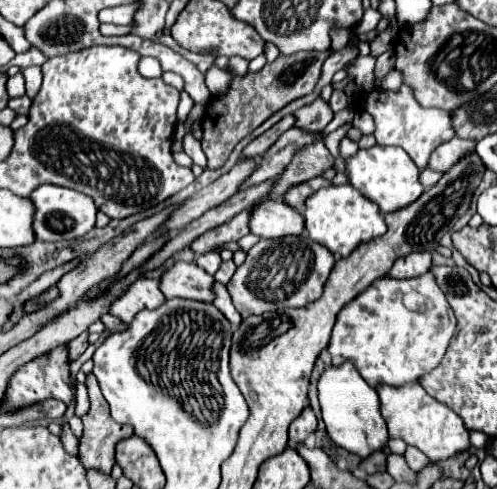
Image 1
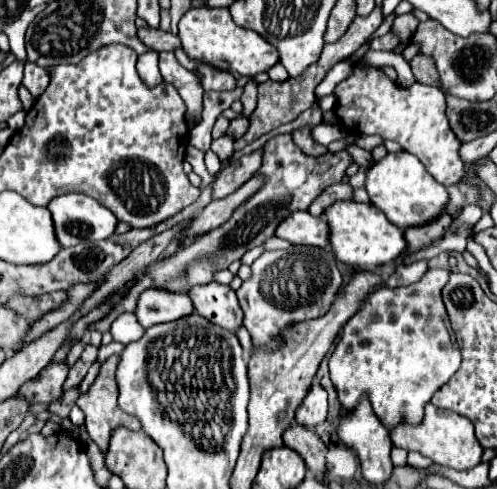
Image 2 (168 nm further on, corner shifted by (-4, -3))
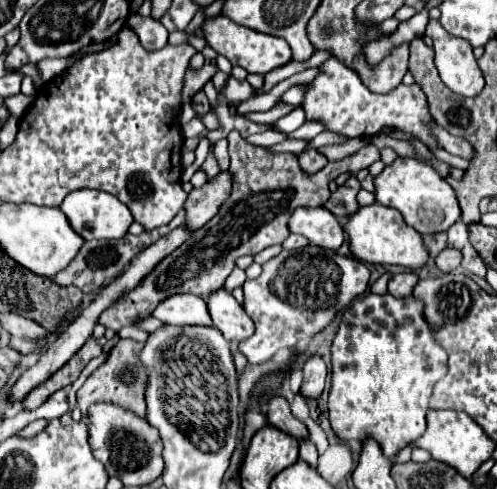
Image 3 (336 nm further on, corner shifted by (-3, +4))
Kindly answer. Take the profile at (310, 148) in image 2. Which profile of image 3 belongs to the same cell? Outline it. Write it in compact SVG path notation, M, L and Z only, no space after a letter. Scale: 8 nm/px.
M314 147L298 153L298 161L300 161L300 167L306 173L316 173L316 171L320 171L328 163L328 159L318 149L314 149Z

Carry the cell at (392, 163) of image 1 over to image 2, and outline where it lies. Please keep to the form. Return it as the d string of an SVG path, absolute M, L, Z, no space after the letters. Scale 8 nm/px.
M409 152L387 154L383 160L375 162L371 170L367 170L365 190L369 192L371 202L385 212L385 216L397 224L399 228L417 228L437 220L449 206L449 194L443 184L433 180L433 176L425 170L425 166Z

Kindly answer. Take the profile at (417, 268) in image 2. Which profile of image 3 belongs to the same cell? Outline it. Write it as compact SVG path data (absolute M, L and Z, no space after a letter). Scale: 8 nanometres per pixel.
M402 271L402 273L396 273L390 277L388 281L388 291L394 295L394 297L406 297L408 293L412 293L414 285L418 283L418 275L412 273L412 271Z

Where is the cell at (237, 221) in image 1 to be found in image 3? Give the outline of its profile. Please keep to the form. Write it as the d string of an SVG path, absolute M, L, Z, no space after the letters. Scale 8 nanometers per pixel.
M238 131L228 133L228 151L230 171L234 173L234 189L222 203L216 217L196 229L188 241L164 257L164 261L160 261L156 269L152 269L152 273L148 273L144 281L136 285L136 289L130 289L120 301L112 303L98 317L98 325L120 331L124 325L132 325L138 317L148 317L152 309L168 295L192 293L206 297L208 293L220 289L226 277L232 273L238 257L254 255L260 249L282 243L288 237L290 231L286 223L296 207L322 207L330 197L328 183L332 179L352 169L358 173L380 159L374 145L364 145L360 151L344 157L342 161L330 161L324 169L320 169L320 173L304 173L294 153L274 153L270 147L250 145L240 137Z

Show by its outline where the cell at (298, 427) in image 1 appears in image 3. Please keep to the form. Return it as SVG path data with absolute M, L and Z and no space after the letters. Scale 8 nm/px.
M316 355L304 363L304 381L300 387L300 395L306 399L320 399L324 391L324 379L326 379L326 365Z

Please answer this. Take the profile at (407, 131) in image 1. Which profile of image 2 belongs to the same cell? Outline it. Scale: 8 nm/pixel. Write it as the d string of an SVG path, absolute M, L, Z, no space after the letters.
M359 60L353 64L351 74L337 84L333 94L335 112L345 130L353 134L377 134L401 144L403 150L415 154L427 172L443 186L453 186L463 178L465 164L459 158L461 142L449 128L445 96L435 86L415 82L411 88L399 88L385 76L381 66L367 66Z

